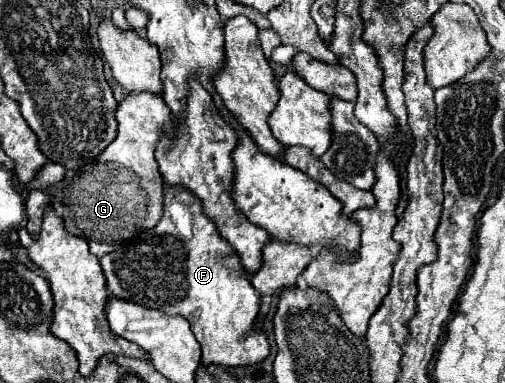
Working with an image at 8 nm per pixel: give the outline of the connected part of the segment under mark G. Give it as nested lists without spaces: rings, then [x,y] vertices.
[[[129,93],[115,111],[117,119],[117,137],[115,141],[93,161],[85,173],[73,177],[65,189],[63,189],[63,201],[61,201],[61,217],[67,225],[67,231],[73,235],[79,235],[87,241],[89,251],[93,255],[103,257],[111,249],[117,247],[117,243],[131,239],[141,229],[151,229],[157,225],[157,221],[163,215],[163,179],[157,169],[155,161],[155,145],[161,137],[161,133],[173,133],[175,125],[171,121],[171,109],[167,109],[163,97],[155,97],[153,93]]]

